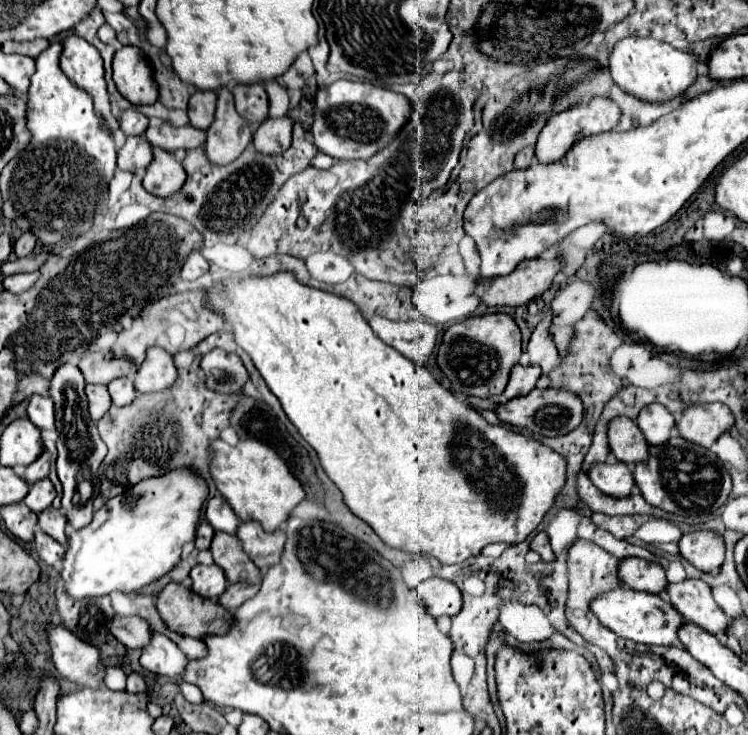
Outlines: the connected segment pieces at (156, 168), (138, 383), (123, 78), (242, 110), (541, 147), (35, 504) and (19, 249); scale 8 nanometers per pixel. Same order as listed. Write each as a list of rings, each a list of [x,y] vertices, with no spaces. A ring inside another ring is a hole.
[[[154,147],[154,159],[146,167],[144,175],[144,189],[156,197],[170,197],[180,191],[184,181],[186,181],[186,171],[182,163],[174,159],[174,153]]]
[[[148,349],[144,363],[138,367],[138,375],[134,381],[136,391],[152,393],[170,387],[176,381],[176,367],[172,363],[172,355],[164,349]]]
[[[122,47],[116,51],[112,69],[116,89],[132,105],[150,105],[158,101],[158,87],[138,47]]]
[[[262,83],[234,85],[232,95],[238,115],[244,117],[252,129],[258,127],[268,117],[268,95]]]
[[[594,97],[588,105],[576,105],[576,107],[568,109],[568,111],[564,111],[564,113],[558,113],[558,115],[548,119],[548,123],[544,125],[544,129],[538,135],[536,159],[540,163],[560,161],[568,153],[572,143],[578,141],[582,135],[606,133],[618,123],[618,119],[620,119],[620,107],[612,99],[604,99],[604,97]]]
[[[42,479],[42,481],[36,481],[32,487],[30,487],[30,493],[26,495],[24,503],[34,511],[34,513],[42,513],[44,509],[48,509],[52,505],[56,497],[56,489],[52,485],[50,479]]]
[[[24,233],[24,235],[14,243],[14,253],[16,253],[16,257],[26,257],[26,255],[30,255],[32,249],[34,249],[34,245],[36,245],[36,237],[34,237],[32,233]]]

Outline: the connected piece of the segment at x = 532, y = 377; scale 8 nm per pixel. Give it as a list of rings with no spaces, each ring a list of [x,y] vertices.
[[[516,365],[512,369],[512,375],[510,375],[510,381],[508,381],[508,387],[504,391],[504,397],[506,399],[514,399],[518,395],[528,395],[534,387],[536,387],[536,381],[540,377],[540,367],[522,367],[522,365]]]

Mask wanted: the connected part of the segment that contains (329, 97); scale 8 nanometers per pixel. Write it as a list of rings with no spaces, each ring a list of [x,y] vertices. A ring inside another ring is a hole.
[[[342,79],[316,93],[312,125],[314,145],[334,159],[368,159],[396,137],[410,115],[412,105],[404,95],[372,83],[354,83]]]

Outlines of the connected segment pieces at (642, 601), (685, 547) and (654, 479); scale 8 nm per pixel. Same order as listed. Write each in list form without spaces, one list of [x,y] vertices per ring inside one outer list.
[[[620,585],[614,591],[608,591],[590,603],[590,609],[596,613],[600,623],[612,629],[616,635],[642,643],[642,645],[682,645],[678,639],[678,629],[682,627],[682,615],[672,607],[672,603],[662,595],[648,595],[642,591],[632,591]]]
[[[692,531],[680,539],[680,555],[706,573],[724,563],[724,553],[724,537],[714,531]]]
[[[672,437],[668,441],[668,457],[666,445],[650,447],[650,459],[634,465],[634,479],[642,491],[642,497],[650,505],[674,515],[690,515],[692,519],[702,519],[722,507],[732,489],[724,463],[720,463],[710,449],[694,445],[682,437]]]

